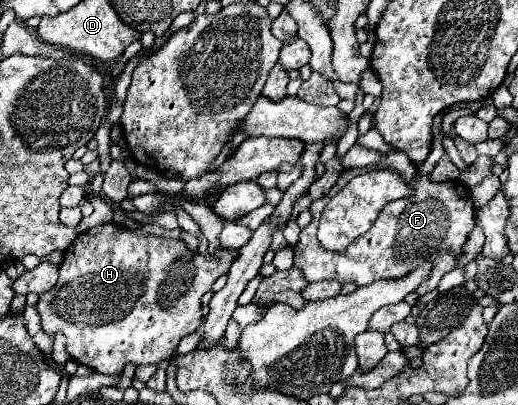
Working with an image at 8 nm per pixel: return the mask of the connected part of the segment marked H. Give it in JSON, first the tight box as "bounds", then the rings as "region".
{"bounds":[36,222,236,374],"region":[[[112,222],[100,224],[82,232],[70,244],[64,252],[56,286],[40,294],[36,308],[42,316],[42,330],[48,334],[64,332],[68,354],[78,364],[86,364],[102,374],[122,374],[126,364],[158,364],[160,360],[172,358],[178,342],[202,324],[202,296],[212,290],[212,284],[220,276],[228,274],[236,258],[236,250],[218,248],[214,254],[200,254],[188,250],[182,240],[140,234]]]}

